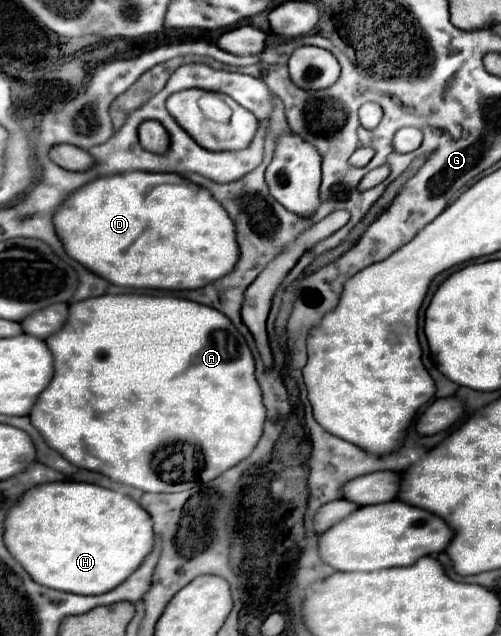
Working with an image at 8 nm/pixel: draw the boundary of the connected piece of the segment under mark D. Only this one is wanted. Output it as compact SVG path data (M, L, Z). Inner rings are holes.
M126 172L126 174L118 174L118 176L100 176L98 180L92 180L90 184L84 184L82 188L78 188L78 192L72 192L64 202L62 208L58 208L58 212L54 214L54 228L58 238L62 240L62 246L66 250L66 254L80 262L82 266L86 266L90 272L94 272L96 276L102 276L104 280L108 280L110 284L116 286L126 286L126 288L156 288L156 290L194 290L194 288L202 288L218 278L222 278L224 274L228 274L236 260L238 260L238 244L236 244L236 236L234 236L234 222L230 220L230 216L226 216L226 210L210 196L210 192L206 192L204 188L198 188L194 182L178 176L178 174L154 174L154 172Z

